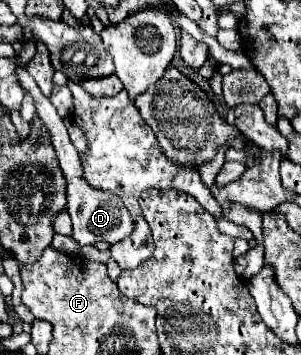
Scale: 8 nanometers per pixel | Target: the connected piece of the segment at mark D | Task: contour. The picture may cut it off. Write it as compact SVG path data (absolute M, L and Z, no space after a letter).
M16 68L16 76L22 84L22 88L26 92L30 92L36 100L36 108L38 108L38 116L44 120L44 124L48 126L50 134L52 134L52 144L58 152L58 160L60 160L60 168L64 172L64 178L68 182L68 214L72 218L74 224L74 232L72 238L78 242L79 245L95 245L102 240L110 242L109 244L116 244L120 240L124 240L126 236L132 234L134 230L134 220L130 216L130 212L126 210L126 206L120 202L120 198L112 192L104 192L100 188L88 186L88 182L84 180L84 170L82 170L82 162L78 158L78 152L74 148L74 144L68 138L68 130L62 122L62 118L58 116L56 108L50 104L50 100L40 92L40 88L36 86L36 82L28 76L26 68Z

